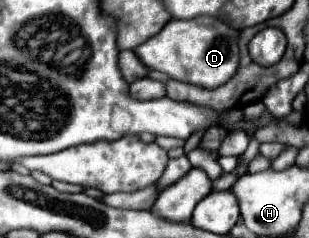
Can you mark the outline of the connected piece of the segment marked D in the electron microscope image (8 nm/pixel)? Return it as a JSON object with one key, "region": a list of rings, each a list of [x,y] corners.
{"region":[[[195,17],[195,19],[173,19],[165,25],[161,33],[151,37],[147,43],[135,49],[137,57],[149,65],[149,69],[163,71],[177,81],[199,85],[199,87],[219,87],[233,73],[237,73],[239,65],[239,45],[237,45],[239,31],[217,21],[217,17]]]}

